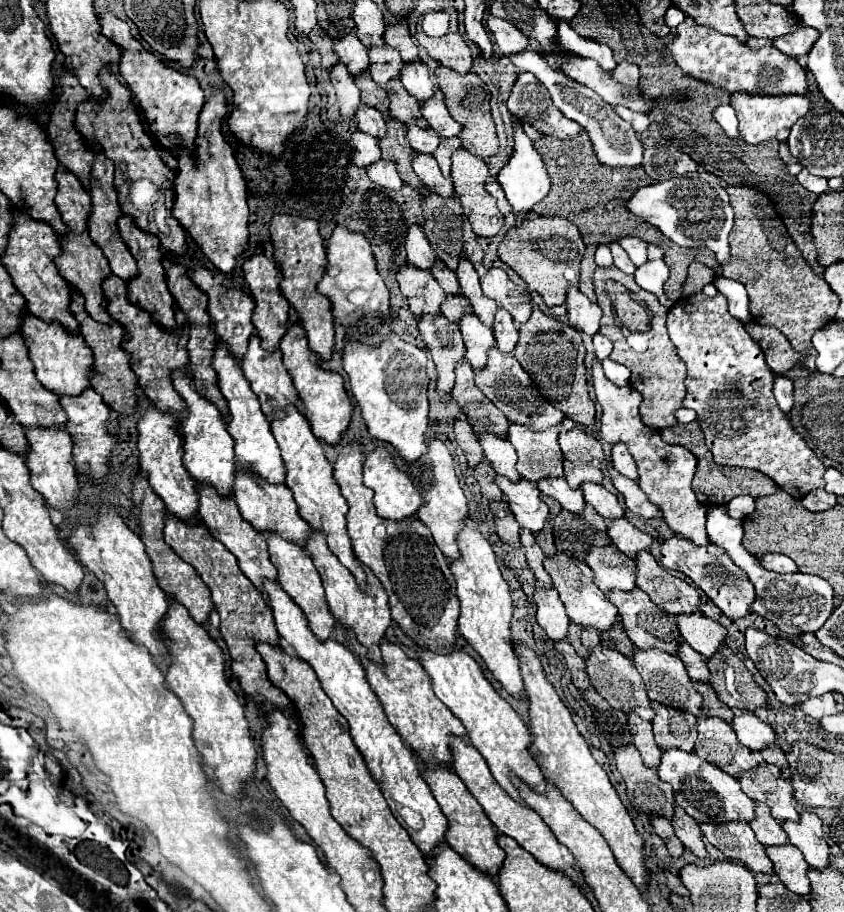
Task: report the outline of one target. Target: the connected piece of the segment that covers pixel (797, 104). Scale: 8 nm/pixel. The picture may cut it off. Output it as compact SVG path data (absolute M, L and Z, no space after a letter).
M733 93L731 107L737 111L739 119L739 135L747 143L761 143L767 139L785 141L789 137L791 127L797 119L805 117L809 111L809 97L807 95L749 95L749 93Z

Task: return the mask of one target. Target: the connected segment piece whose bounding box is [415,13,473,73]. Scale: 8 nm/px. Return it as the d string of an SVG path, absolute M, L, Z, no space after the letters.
M453 13L451 17L451 29L447 35L443 37L427 37L421 29L421 23L417 25L417 33L415 33L419 45L423 45L427 49L427 53L439 61L441 65L457 71L457 73L467 73L473 65L471 59L471 51L467 47L467 43L463 41L461 33L457 31L457 15Z

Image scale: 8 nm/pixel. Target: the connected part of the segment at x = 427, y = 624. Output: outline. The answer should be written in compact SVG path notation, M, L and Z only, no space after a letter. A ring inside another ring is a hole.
M353 443L343 447L341 457L333 465L335 481L349 505L347 529L355 557L383 583L391 605L391 617L401 631L419 647L429 647L437 653L451 653L457 639L459 601L447 557L433 543L431 531L419 519L413 517L407 521L387 521L377 515L373 507L373 491L363 485L361 461L361 445ZM443 639L445 643L427 643Z

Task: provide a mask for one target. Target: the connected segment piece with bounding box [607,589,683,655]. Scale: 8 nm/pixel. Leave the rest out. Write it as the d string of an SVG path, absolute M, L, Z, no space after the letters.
M633 589L633 591L611 591L607 595L611 599L611 603L619 609L621 615L621 623L623 629L627 633L627 637L641 649L649 649L649 647L661 647L661 651L667 651L671 655L677 653L679 643L683 641L677 629L677 621L675 615L663 611L661 607L657 607L655 603L651 603L649 595L643 593L641 589Z

